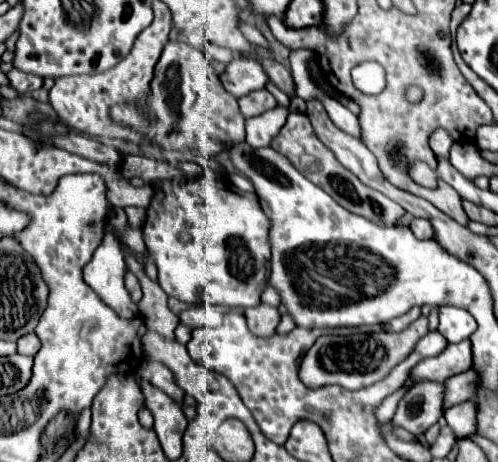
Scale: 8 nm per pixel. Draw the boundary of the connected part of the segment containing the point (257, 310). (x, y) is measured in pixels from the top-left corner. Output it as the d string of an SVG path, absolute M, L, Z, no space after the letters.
M259 304L255 308L245 310L245 320L249 330L259 338L269 338L275 334L275 328L279 324L279 312L273 306Z

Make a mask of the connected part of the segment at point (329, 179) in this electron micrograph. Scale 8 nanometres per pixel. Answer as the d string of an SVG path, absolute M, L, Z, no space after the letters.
M291 112L285 126L281 128L279 136L275 140L271 140L271 148L277 148L277 152L285 154L293 166L313 184L317 184L321 190L325 190L337 204L341 204L345 210L355 212L367 220L371 220L373 224L379 226L393 226L401 216L403 216L403 208L399 204L395 204L393 200L389 200L387 196L379 194L377 190L361 184L361 180L357 180L357 176L353 176L343 164L337 164L337 158L333 156L333 152L329 152L329 148L325 148L315 136L313 136L313 126L309 122L309 118L305 114L299 112Z

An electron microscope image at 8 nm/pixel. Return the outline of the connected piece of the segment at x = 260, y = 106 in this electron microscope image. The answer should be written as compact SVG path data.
M261 88L260 90L255 90L251 94L247 94L245 98L239 98L239 108L241 108L241 114L245 118L253 118L253 116L259 116L263 112L276 107L277 101L274 96Z

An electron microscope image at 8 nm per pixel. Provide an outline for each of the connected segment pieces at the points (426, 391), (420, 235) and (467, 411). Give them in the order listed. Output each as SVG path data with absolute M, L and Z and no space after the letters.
M421 382L415 384L401 400L393 416L393 424L405 428L413 436L425 434L425 430L435 424L443 414L443 384Z
M421 218L413 220L411 226L409 226L409 230L413 232L413 236L415 236L417 240L433 238L433 228L429 228L429 222L427 222L427 220L421 220Z
M465 402L445 410L445 420L453 428L457 440L471 436L475 432L475 406L473 402Z

